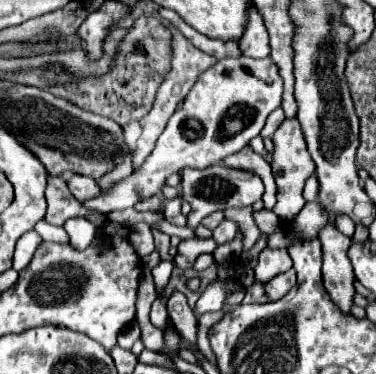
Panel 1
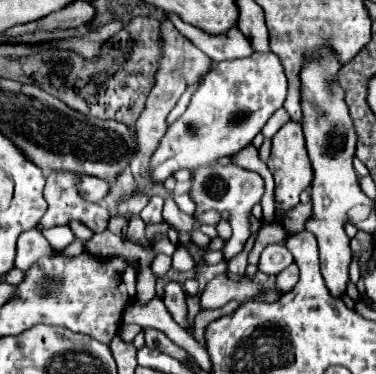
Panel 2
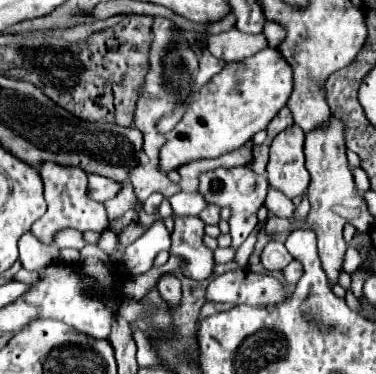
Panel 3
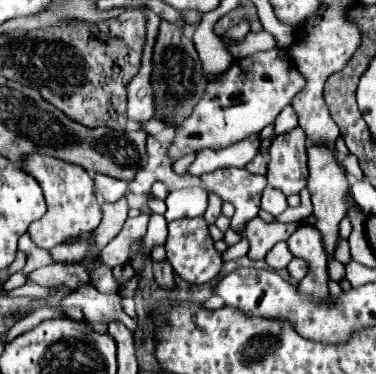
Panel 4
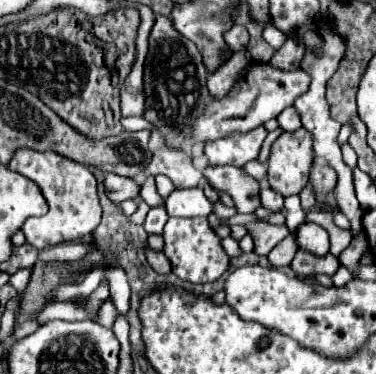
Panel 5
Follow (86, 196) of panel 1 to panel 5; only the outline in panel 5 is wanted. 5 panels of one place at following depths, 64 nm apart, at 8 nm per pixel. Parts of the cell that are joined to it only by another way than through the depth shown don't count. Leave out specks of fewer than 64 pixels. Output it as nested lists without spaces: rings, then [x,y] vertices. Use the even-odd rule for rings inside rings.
[[[106,174],[104,186],[106,186],[108,196],[114,202],[122,202],[126,198],[136,198],[138,192],[140,192],[140,184],[136,180],[124,178],[124,176],[118,176],[118,174]]]

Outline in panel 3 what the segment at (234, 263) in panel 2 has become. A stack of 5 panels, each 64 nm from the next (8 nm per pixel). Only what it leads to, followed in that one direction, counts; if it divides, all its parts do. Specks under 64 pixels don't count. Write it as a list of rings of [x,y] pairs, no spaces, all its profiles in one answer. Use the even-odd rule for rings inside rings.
[[[267,220],[264,222],[258,222],[256,228],[251,232],[245,242],[238,248],[234,261],[238,265],[238,269],[246,268],[250,254],[254,249],[254,244],[256,243],[257,234],[260,228],[263,228]]]

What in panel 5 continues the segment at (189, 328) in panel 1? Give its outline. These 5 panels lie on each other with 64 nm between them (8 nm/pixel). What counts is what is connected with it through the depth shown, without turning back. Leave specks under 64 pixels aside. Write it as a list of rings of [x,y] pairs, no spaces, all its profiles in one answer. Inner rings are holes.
[[[146,248],[146,260],[148,264],[158,272],[158,274],[168,274],[170,272],[170,264],[168,264],[168,258],[164,256],[164,252],[154,252],[152,248]]]

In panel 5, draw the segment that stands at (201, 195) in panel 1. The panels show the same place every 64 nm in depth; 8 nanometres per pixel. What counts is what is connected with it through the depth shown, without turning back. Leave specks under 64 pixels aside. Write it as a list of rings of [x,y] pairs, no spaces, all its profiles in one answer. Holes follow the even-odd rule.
[[[208,166],[204,170],[206,180],[234,198],[238,212],[252,212],[260,202],[260,184],[236,166]]]

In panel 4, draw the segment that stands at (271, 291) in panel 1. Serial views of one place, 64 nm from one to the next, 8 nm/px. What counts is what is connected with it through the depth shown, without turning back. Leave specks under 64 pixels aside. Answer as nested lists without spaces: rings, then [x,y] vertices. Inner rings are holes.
[[[296,256],[296,258],[292,258],[290,264],[288,264],[288,272],[290,272],[290,276],[292,276],[296,282],[300,282],[300,280],[308,274],[308,262]]]

